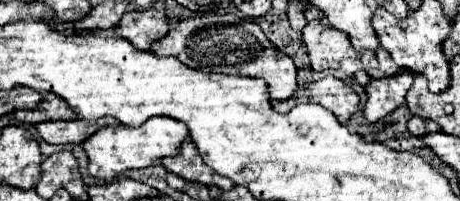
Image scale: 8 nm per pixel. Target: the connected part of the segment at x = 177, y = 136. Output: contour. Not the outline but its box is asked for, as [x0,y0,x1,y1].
[81,118,187,180]

